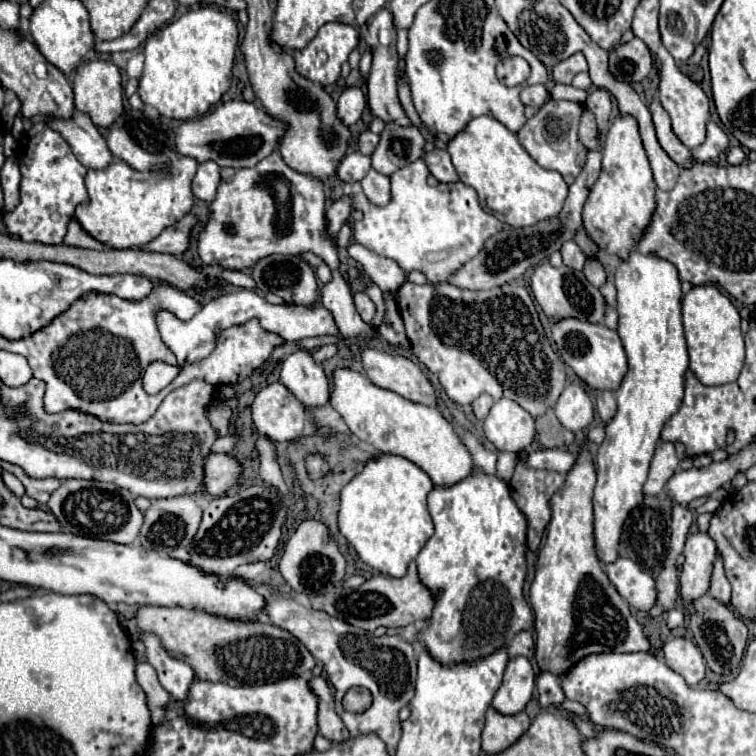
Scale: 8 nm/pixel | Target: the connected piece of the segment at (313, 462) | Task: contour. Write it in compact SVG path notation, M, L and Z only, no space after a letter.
M312 455L306 459L306 467L308 467L308 473L312 479L318 479L322 477L322 469L324 469L324 461L320 455Z

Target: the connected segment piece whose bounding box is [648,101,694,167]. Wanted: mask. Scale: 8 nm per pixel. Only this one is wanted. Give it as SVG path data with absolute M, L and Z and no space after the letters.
M652 101L650 103L650 113L652 113L652 119L654 119L654 125L656 125L656 137L660 141L660 147L680 165L680 167L690 167L694 161L692 161L692 153L690 149L674 135L672 131L672 125L670 125L670 115L666 113L666 109L658 103L658 101Z

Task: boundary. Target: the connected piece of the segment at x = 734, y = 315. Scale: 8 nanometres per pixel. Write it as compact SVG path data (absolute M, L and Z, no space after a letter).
M700 285L692 287L682 303L682 321L684 321L684 333L686 333L686 345L690 355L690 369L696 373L696 377L704 385L724 385L738 379L742 363L744 363L744 339L740 331L740 313L732 305L732 301L718 291L714 285Z

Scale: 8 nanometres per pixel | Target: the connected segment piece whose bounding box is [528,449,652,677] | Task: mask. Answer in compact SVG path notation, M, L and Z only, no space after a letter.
M588 449L578 451L572 469L566 475L566 481L560 491L556 491L550 499L552 519L548 525L546 545L538 553L536 577L530 585L530 605L534 609L534 627L536 627L536 661L540 669L548 669L556 677L560 677L576 659L590 653L634 653L634 651L652 651L650 639L642 631L642 625L630 611L628 603L620 597L612 581L608 579L602 563L594 553L594 533L592 533L592 489L596 485L596 467Z

